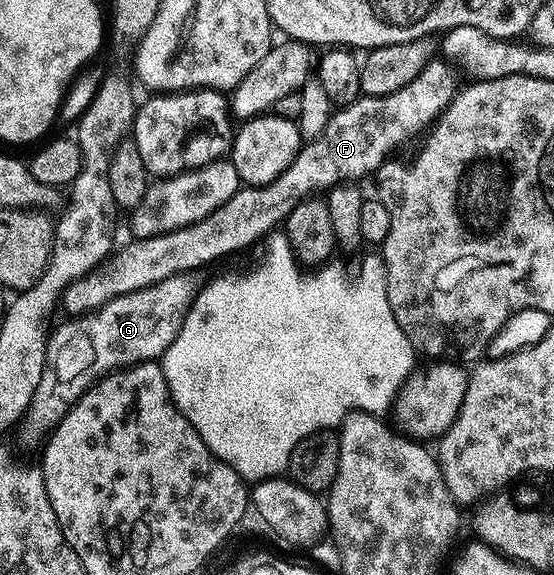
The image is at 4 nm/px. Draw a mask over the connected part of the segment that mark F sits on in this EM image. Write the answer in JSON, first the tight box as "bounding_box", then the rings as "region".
{"bounding_box":[61,59,457,315],"region":[[[434,59],[411,83],[401,87],[399,91],[383,94],[380,97],[360,95],[353,103],[336,108],[331,114],[329,123],[325,123],[325,131],[321,131],[321,135],[317,135],[317,139],[306,142],[293,159],[293,163],[289,163],[289,167],[285,171],[281,171],[281,175],[277,175],[277,179],[273,179],[273,183],[240,187],[233,195],[233,199],[221,203],[221,207],[217,207],[217,211],[205,215],[205,219],[201,219],[189,227],[181,227],[177,231],[168,233],[158,233],[156,237],[131,239],[123,250],[120,248],[118,251],[112,252],[98,269],[91,270],[90,273],[79,277],[69,285],[61,298],[62,308],[67,308],[68,314],[71,315],[91,313],[94,309],[99,309],[105,303],[109,303],[121,295],[144,289],[153,283],[161,283],[161,279],[169,279],[178,273],[199,271],[202,265],[207,265],[210,261],[219,261],[222,257],[237,252],[238,249],[247,249],[254,241],[261,240],[260,242],[262,242],[268,234],[278,230],[286,222],[293,207],[297,207],[297,203],[308,200],[312,195],[330,191],[336,185],[358,182],[358,177],[363,177],[366,173],[367,176],[374,174],[375,170],[380,169],[384,161],[394,154],[391,152],[398,145],[405,144],[410,137],[417,136],[419,132],[422,134],[424,131],[430,130],[431,126],[439,120],[440,115],[446,111],[451,100],[455,98],[457,92],[455,76],[457,76],[456,70],[446,60]]]}

